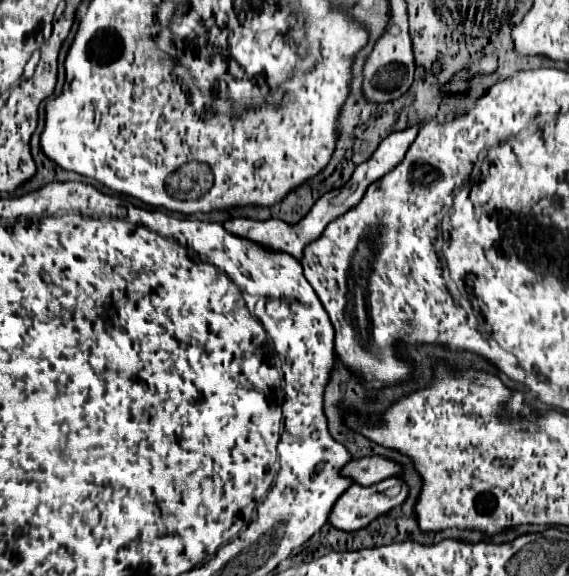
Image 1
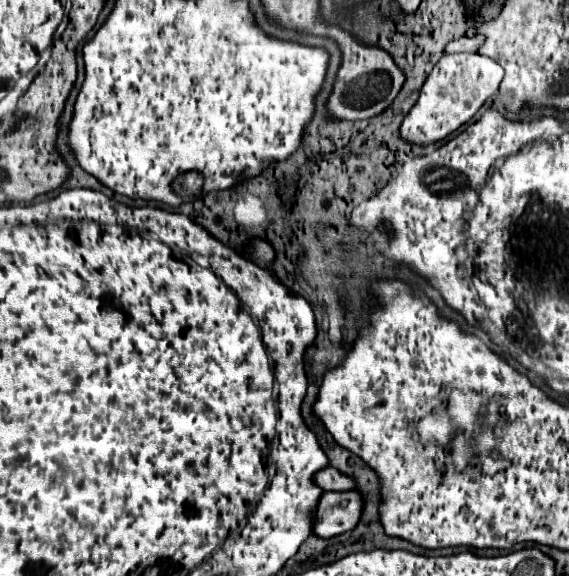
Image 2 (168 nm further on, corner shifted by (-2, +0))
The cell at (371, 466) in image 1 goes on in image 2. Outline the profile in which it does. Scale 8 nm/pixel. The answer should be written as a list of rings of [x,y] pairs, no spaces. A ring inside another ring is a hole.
[[[324,468],[314,476],[314,482],[322,488],[322,490],[350,490],[356,486],[356,480],[352,480],[352,476],[344,476],[342,472],[336,472],[336,468]]]

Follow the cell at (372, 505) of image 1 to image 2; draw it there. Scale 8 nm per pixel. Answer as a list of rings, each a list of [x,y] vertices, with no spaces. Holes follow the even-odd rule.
[[[356,490],[324,492],[318,502],[314,534],[322,538],[332,538],[356,528],[362,506],[364,498]]]

